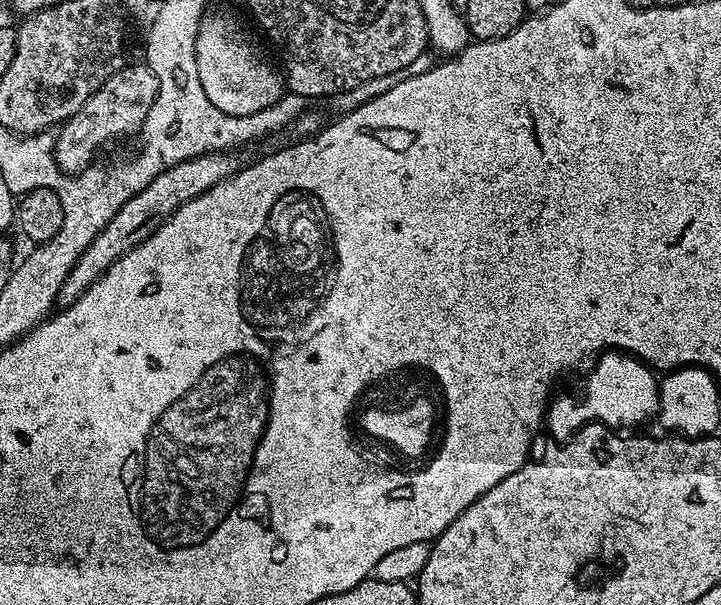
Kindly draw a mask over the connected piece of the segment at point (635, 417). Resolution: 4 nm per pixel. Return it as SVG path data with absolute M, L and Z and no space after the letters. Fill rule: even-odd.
M608 350L601 353L595 359L595 366L588 376L586 388L584 390L584 398L577 398L574 403L570 402L555 402L552 400L545 413L545 427L548 428L551 436L555 439L555 443L561 444L570 440L575 435L576 431L591 420L597 423L605 423L608 427L634 426L646 421L648 418L653 419L658 413L659 404L659 381L653 369L638 360L636 357L625 354L616 350Z

